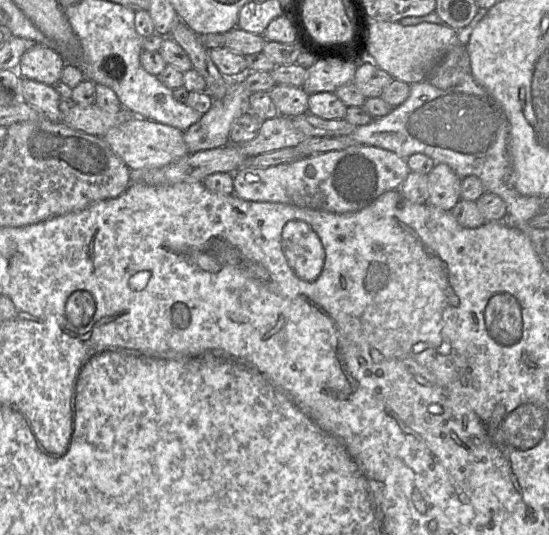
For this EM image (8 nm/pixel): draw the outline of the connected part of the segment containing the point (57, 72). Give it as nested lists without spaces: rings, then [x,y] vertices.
[[[37,43],[21,56],[19,62],[22,77],[50,86],[60,80],[65,65],[65,59],[57,50]]]

